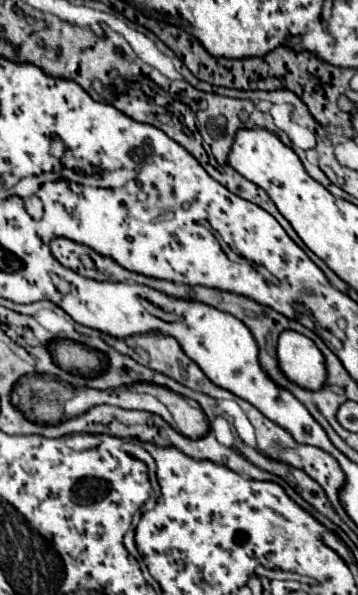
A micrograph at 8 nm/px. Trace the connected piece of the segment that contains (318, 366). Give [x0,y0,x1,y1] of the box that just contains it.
[278,330,326,390]

